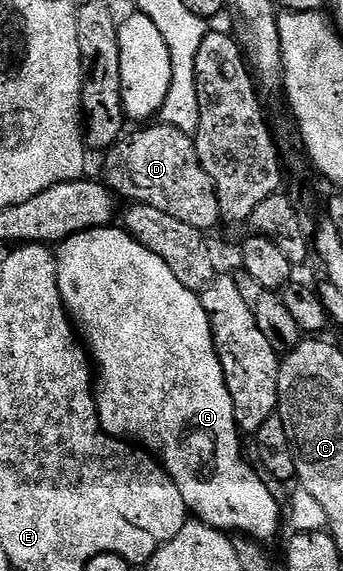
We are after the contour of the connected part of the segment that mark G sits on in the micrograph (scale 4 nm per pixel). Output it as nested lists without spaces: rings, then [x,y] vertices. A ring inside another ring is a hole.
[[[119,226],[94,228],[88,232],[79,232],[77,235],[71,236],[58,245],[57,259],[59,262],[57,282],[63,305],[67,307],[67,315],[77,325],[78,331],[82,333],[85,340],[85,335],[87,335],[86,343],[89,345],[90,355],[97,365],[95,404],[99,408],[99,421],[103,429],[111,436],[126,438],[154,453],[159,463],[163,465],[163,469],[169,474],[171,481],[177,486],[177,490],[181,490],[181,498],[185,502],[188,513],[198,523],[208,524],[209,527],[216,528],[219,532],[249,536],[252,540],[260,542],[268,542],[267,540],[273,539],[279,532],[279,504],[275,501],[274,494],[267,489],[268,481],[254,467],[251,469],[247,465],[246,458],[243,457],[243,448],[239,445],[241,433],[233,414],[233,398],[229,398],[229,390],[225,386],[225,374],[221,370],[219,355],[215,353],[215,339],[211,333],[209,318],[203,309],[202,299],[185,286],[181,286],[181,282],[177,282],[177,274],[173,274],[173,270],[169,270],[166,262],[145,246],[141,246],[134,236],[123,231]]]

